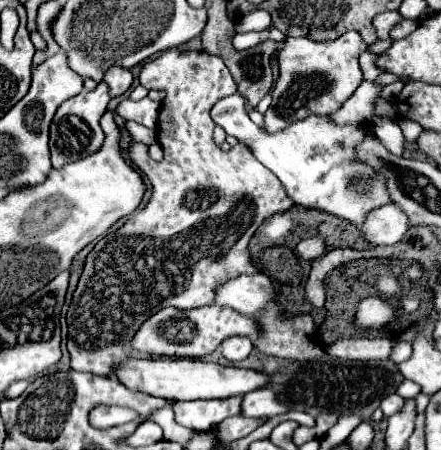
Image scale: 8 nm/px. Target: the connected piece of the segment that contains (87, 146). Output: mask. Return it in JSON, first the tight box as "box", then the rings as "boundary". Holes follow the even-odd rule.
{"box":[50,82,110,168],"boundary":[[[104,82],[96,86],[92,92],[82,92],[78,96],[70,98],[56,110],[56,116],[50,126],[50,152],[52,152],[52,168],[62,168],[64,164],[70,164],[74,160],[82,160],[84,156],[90,156],[100,150],[104,142],[104,134],[100,128],[100,118],[106,112],[106,106],[110,102],[108,88]],[[78,116],[78,118],[68,118]]]}

